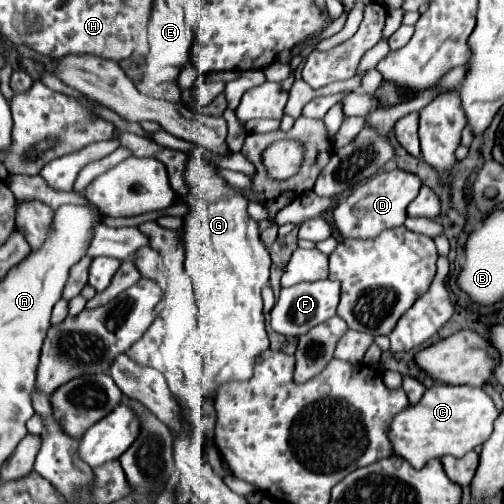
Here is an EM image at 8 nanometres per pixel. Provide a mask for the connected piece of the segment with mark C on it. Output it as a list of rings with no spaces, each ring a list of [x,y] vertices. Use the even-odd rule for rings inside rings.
[[[434,384],[424,392],[418,404],[410,404],[392,418],[388,424],[388,438],[394,454],[420,470],[434,458],[442,458],[446,454],[460,458],[478,444],[484,444],[492,434],[496,418],[498,410],[482,388]]]

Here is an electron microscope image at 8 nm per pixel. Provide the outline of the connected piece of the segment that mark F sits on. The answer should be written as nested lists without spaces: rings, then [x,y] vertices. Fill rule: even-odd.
[[[316,280],[316,282],[300,282],[290,288],[282,288],[280,298],[276,306],[272,308],[270,326],[284,336],[302,336],[310,328],[318,326],[320,322],[326,322],[336,314],[340,302],[340,282],[336,280]]]

